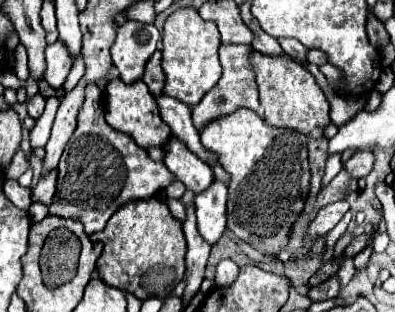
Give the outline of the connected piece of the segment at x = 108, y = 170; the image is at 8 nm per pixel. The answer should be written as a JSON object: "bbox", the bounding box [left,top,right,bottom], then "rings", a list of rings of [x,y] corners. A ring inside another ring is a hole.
{"bbox":[48,83,174,235],"rings":[[[88,83],[84,103],[78,113],[76,131],[66,143],[60,159],[56,195],[54,203],[48,205],[48,215],[80,221],[84,225],[84,231],[92,235],[96,231],[102,231],[108,219],[124,203],[136,199],[150,199],[162,189],[166,189],[172,181],[174,175],[166,169],[164,163],[152,161],[146,149],[138,147],[130,135],[120,133],[106,123],[102,91],[94,83]],[[100,197],[104,203],[100,201]]]}

